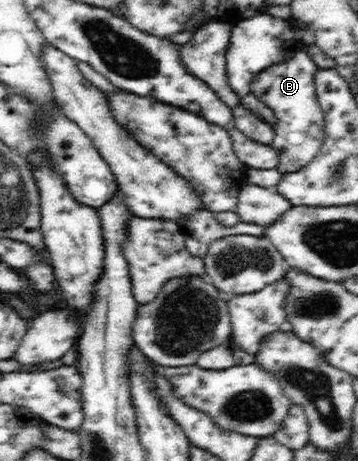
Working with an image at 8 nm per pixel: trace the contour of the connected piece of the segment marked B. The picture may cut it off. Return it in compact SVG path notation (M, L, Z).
M298 51L291 59L272 65L252 79L252 92L275 114L274 138L271 145L278 151L277 171L293 173L305 167L325 139L324 117L316 96L315 73L318 65L305 52Z

